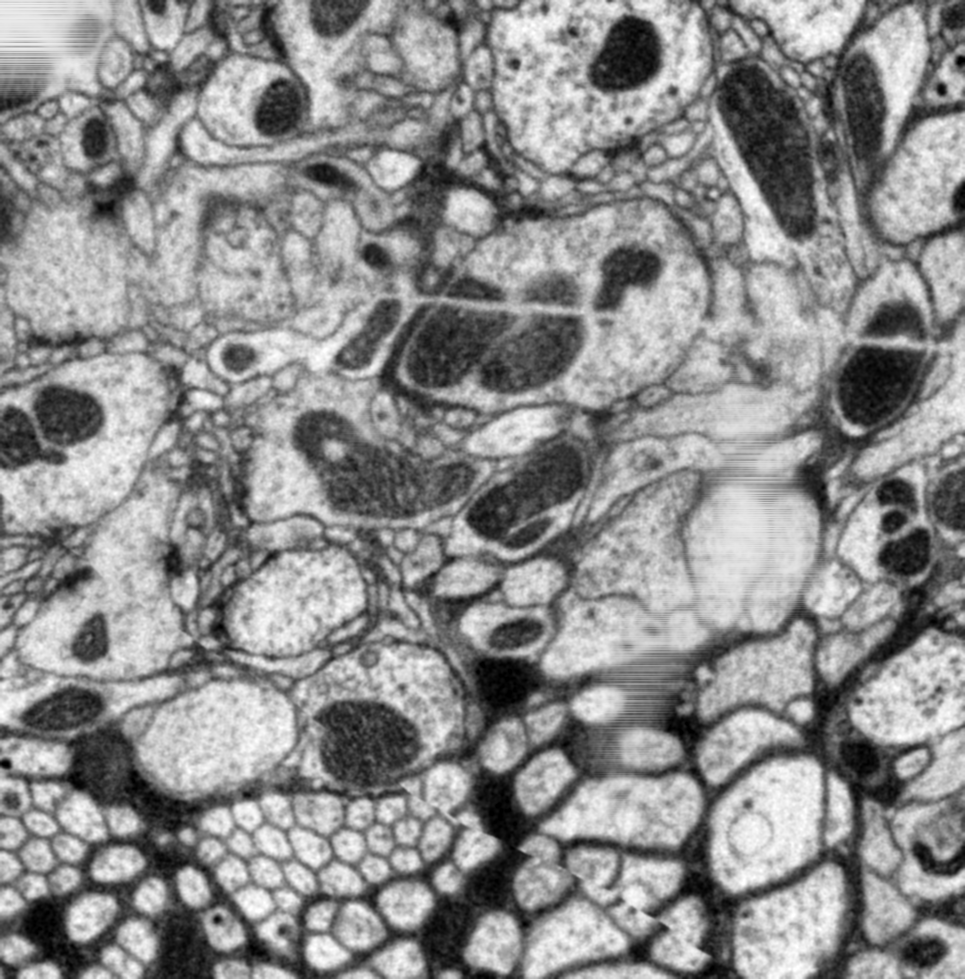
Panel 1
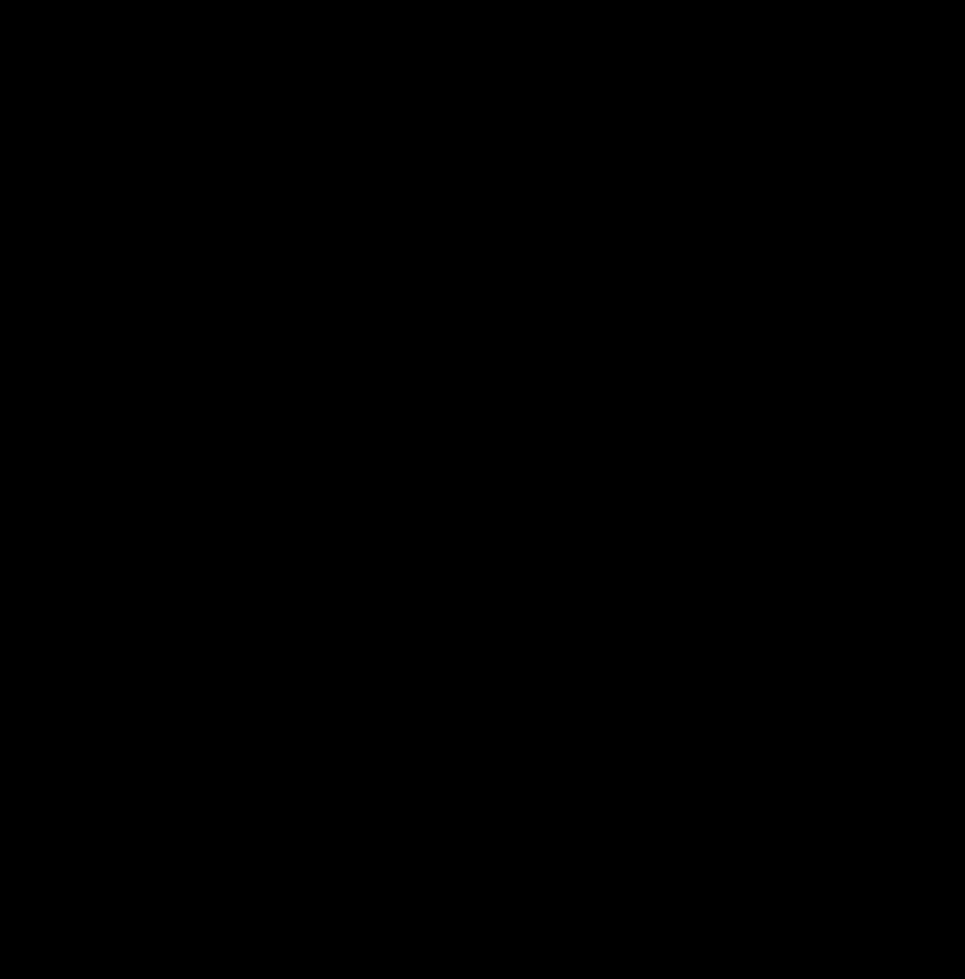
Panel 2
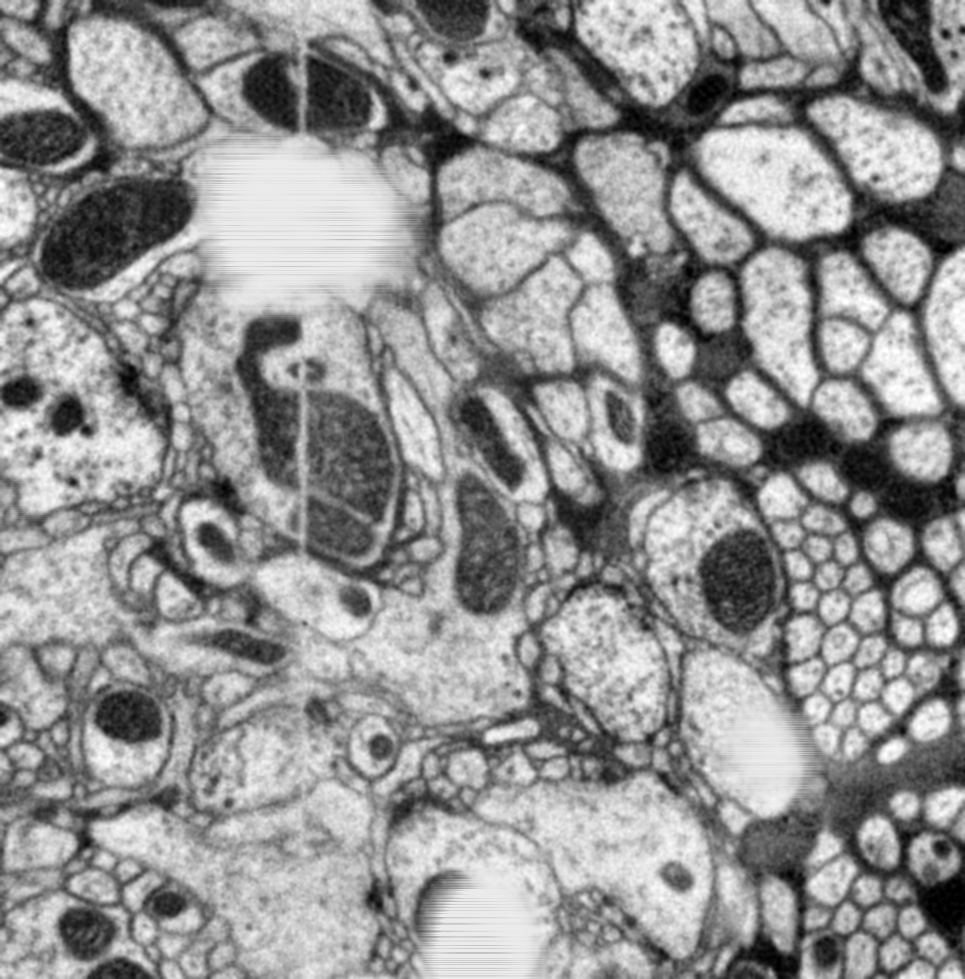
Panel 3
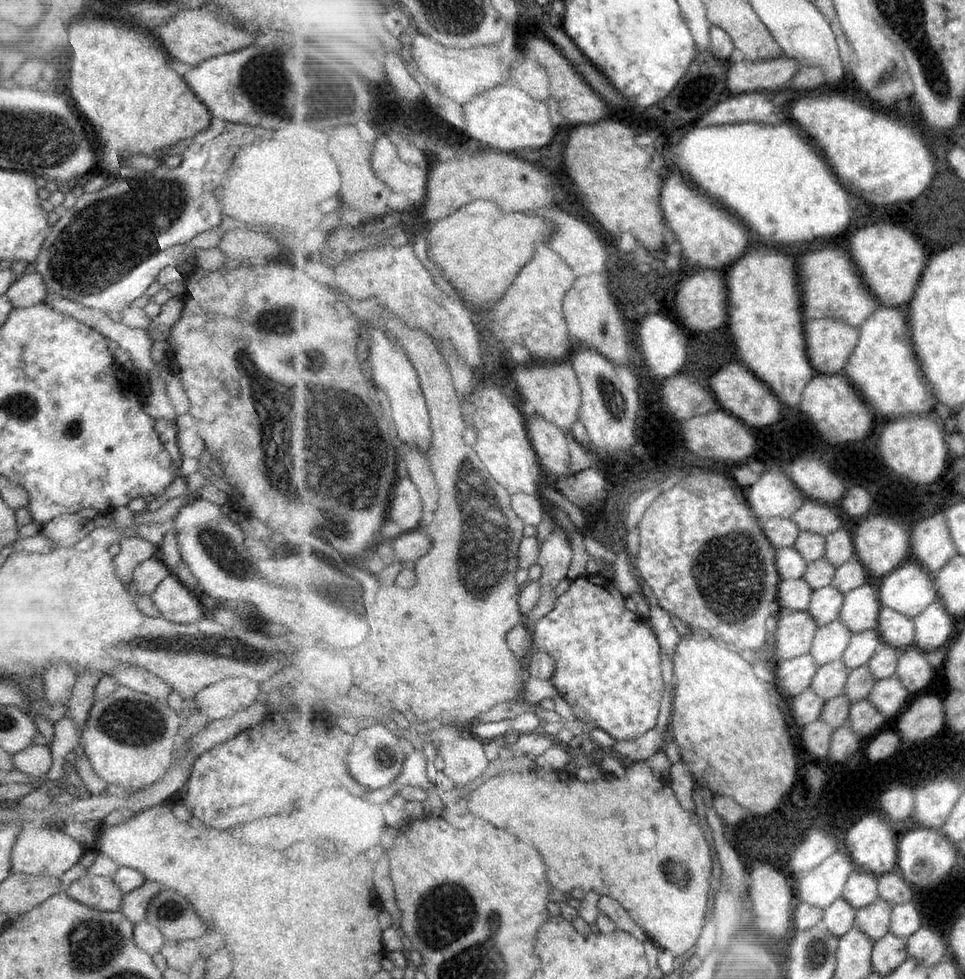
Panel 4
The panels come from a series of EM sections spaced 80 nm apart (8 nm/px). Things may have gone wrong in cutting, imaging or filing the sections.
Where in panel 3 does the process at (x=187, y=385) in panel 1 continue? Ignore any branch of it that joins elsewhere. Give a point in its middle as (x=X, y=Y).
(x=409, y=767)

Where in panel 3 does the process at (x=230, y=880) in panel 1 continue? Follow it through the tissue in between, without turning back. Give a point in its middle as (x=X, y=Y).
(x=874, y=720)

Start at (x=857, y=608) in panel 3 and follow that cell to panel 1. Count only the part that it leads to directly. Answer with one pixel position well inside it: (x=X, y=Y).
(x=337, y=882)

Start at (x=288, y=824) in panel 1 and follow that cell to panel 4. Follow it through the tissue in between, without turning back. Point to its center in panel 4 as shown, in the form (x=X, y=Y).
(x=796, y=677)

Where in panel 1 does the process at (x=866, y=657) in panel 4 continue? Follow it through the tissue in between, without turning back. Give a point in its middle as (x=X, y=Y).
(x=303, y=883)

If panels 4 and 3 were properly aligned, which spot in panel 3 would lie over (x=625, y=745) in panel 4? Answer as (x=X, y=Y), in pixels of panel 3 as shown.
(x=628, y=751)

